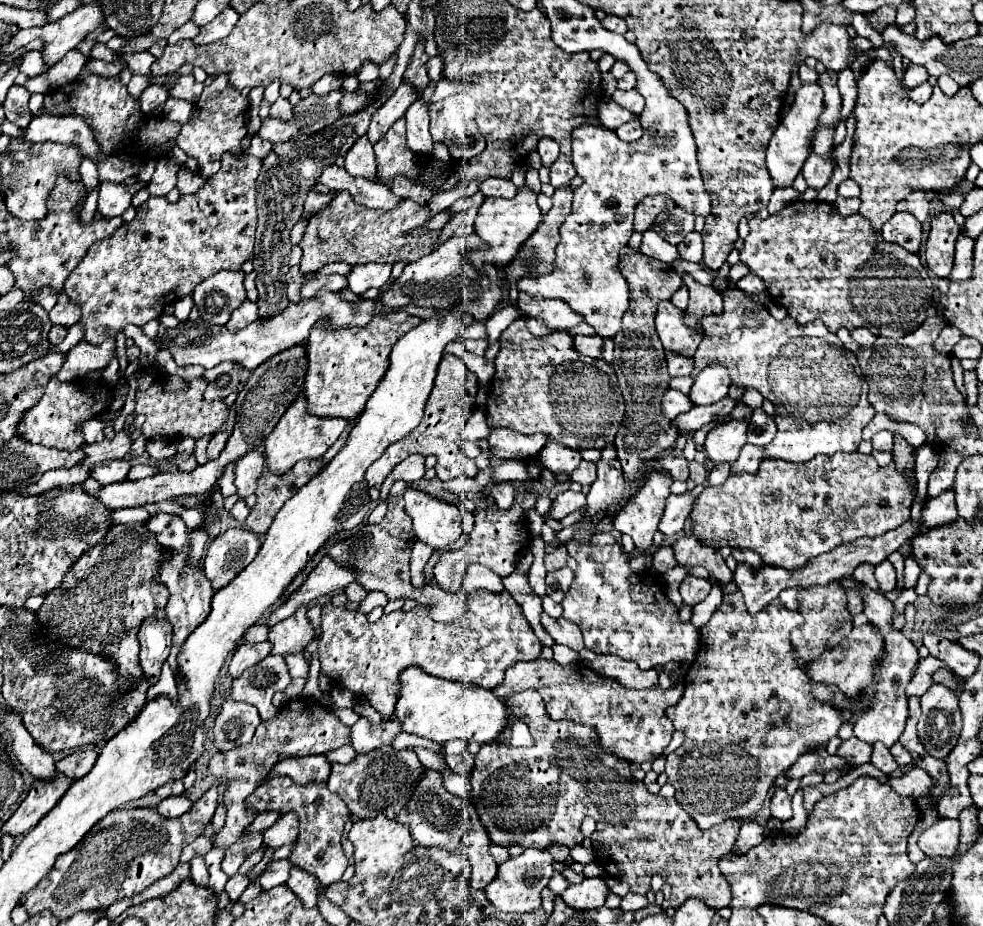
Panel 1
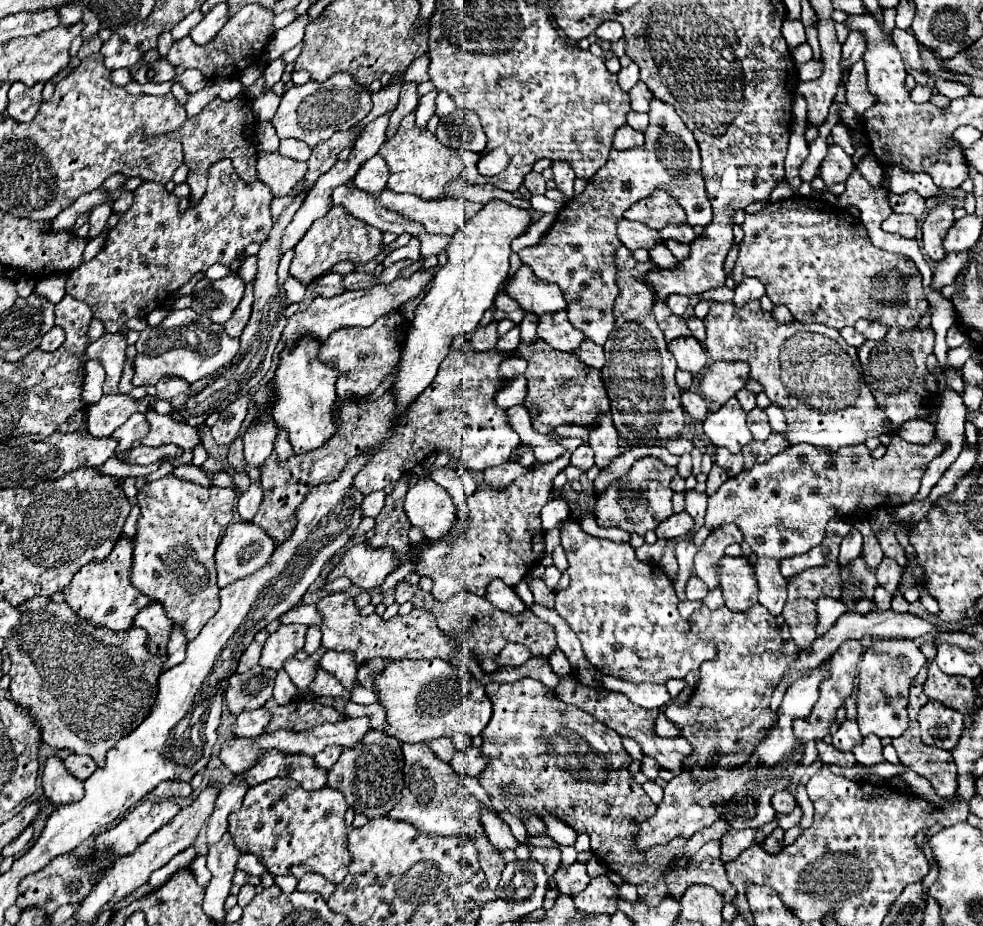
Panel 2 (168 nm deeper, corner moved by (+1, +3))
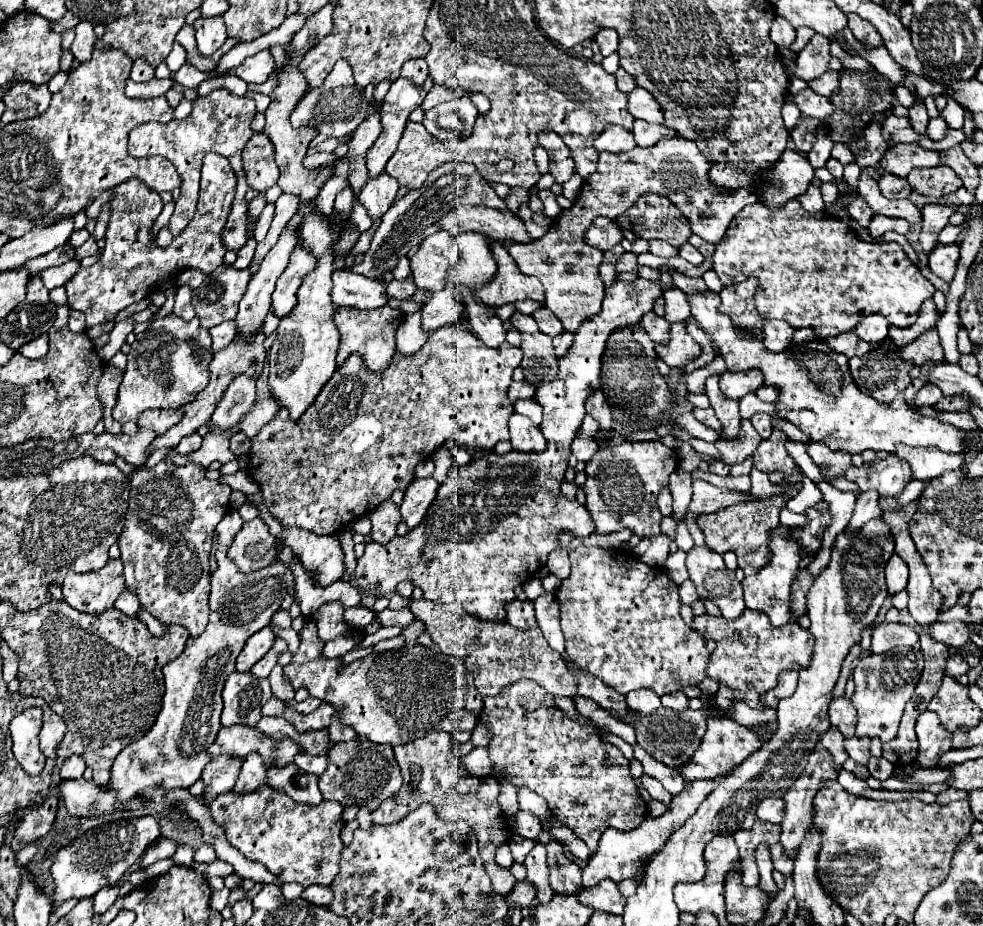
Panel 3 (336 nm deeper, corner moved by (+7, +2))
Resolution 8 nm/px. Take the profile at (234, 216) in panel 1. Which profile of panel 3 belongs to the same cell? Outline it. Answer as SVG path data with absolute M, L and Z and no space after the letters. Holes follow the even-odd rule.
M206 154L202 166L202 182L200 182L200 200L194 220L184 228L180 236L172 240L172 244L162 250L156 244L150 244L150 230L154 220L162 210L160 194L138 182L138 178L130 178L112 190L110 198L110 220L106 228L106 248L102 250L100 260L90 268L80 268L78 274L66 284L68 304L74 310L84 312L86 328L96 324L114 320L120 310L126 306L140 302L144 294L148 296L158 288L162 276L176 276L188 268L200 268L204 274L214 272L222 266L222 258L226 254L220 232L224 230L226 218L230 214L230 206L236 192L236 174L230 168L228 158L220 154Z

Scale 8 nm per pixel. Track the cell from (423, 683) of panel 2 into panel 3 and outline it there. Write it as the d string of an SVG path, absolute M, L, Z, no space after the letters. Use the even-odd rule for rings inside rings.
M308 618L308 620L304 622L304 626L302 626L302 630L300 630L298 634L300 634L300 640L302 640L302 642L300 642L298 652L292 656L292 662L284 668L284 676L288 678L288 682L292 684L294 690L298 690L298 688L306 688L306 690L310 692L310 696L314 696L314 698L318 698L318 700L324 700L326 704L332 704L334 710L338 712L340 724L344 724L344 726L352 726L352 728L358 732L358 736L366 736L370 742L396 746L396 744L408 744L408 742L412 742L412 740L416 740L416 738L424 738L428 732L438 732L438 730L444 730L444 732L468 730L468 732L470 732L470 730L476 726L478 718L480 718L480 710L482 710L482 706L484 706L482 696L478 694L478 690L476 690L476 686L474 686L474 678L472 678L472 674L466 670L464 662L462 662L460 658L456 658L456 656L446 656L446 654L442 654L438 648L426 648L426 646L422 646L422 644L416 644L416 646L412 646L410 650L406 650L406 648L396 648L396 650L386 650L386 652L374 652L374 654L366 656L364 660L356 660L356 662L350 662L350 664L346 666L346 664L342 664L340 658L326 658L326 656L322 654L324 642L318 638L318 628L316 628L314 618Z

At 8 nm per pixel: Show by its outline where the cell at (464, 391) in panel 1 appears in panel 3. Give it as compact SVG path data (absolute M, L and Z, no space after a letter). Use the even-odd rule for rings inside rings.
M454 322L450 326L444 326L440 330L436 330L430 340L412 356L402 356L400 352L394 354L394 362L384 370L384 374L374 374L370 370L366 370L364 362L358 360L358 354L346 358L346 364L342 364L330 378L330 382L326 382L326 386L322 388L322 394L318 394L318 398L314 400L314 406L310 406L310 410L306 410L306 414L302 414L302 418L298 422L290 422L290 414L286 414L286 410L278 410L278 414L258 432L258 438L254 438L252 448L248 452L248 464L246 464L246 474L258 482L262 494L264 494L264 504L268 506L268 510L280 520L280 524L284 528L304 528L310 530L314 534L336 534L344 528L348 528L356 518L368 514L368 510L374 510L378 504L382 504L384 500L388 500L392 496L394 490L404 490L410 480L414 478L414 468L420 460L424 460L426 456L430 456L436 448L444 446L444 442L448 438L456 438L458 444L468 446L470 450L490 450L494 448L496 442L500 440L508 440L508 418L514 412L512 404L508 402L508 386L512 382L512 372L518 368L522 360L522 350L512 346L510 342L504 342L498 348L488 348L484 342L480 342L480 338L476 338L470 328L466 324Z

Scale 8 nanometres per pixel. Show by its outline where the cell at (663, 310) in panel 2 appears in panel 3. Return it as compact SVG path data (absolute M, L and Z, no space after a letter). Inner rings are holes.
M654 312L644 314L640 320L640 326L650 334L650 338L656 344L666 344L670 340L670 324L662 316L656 316Z

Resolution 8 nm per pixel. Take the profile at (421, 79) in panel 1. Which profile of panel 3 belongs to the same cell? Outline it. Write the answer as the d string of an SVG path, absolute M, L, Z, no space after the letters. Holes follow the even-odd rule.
M400 78L392 84L382 102L382 134L366 152L366 168L370 178L376 178L384 172L390 154L394 154L398 148L410 112L422 104L424 96L426 90L406 78Z

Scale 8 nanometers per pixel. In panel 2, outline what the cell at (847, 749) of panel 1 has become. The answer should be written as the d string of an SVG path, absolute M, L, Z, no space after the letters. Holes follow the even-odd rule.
M844 721L840 729L832 735L832 745L840 751L852 751L856 745L860 745L864 737L858 731L856 721Z

